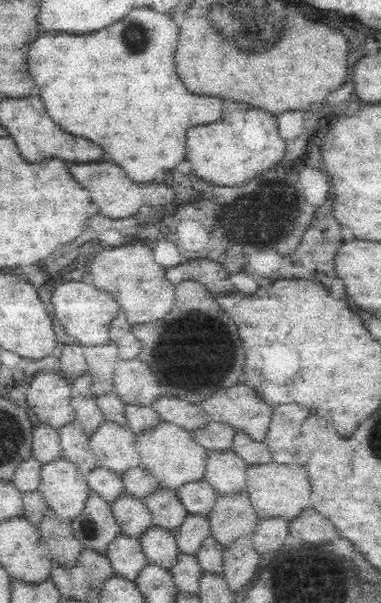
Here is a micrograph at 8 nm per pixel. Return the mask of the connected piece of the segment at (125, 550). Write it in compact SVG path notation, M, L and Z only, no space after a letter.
M120 533L107 546L103 555L111 562L113 573L134 581L139 569L149 563L144 557L138 539Z

